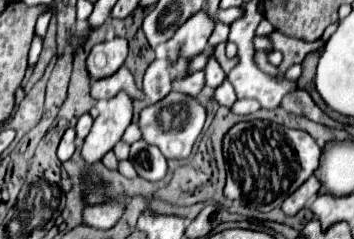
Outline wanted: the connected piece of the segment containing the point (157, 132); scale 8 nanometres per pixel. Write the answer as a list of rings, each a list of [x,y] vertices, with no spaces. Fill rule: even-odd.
[[[170,92],[164,100],[140,112],[142,138],[158,146],[166,158],[188,158],[194,142],[198,140],[204,128],[204,122],[206,122],[206,108],[194,96],[180,92]]]

